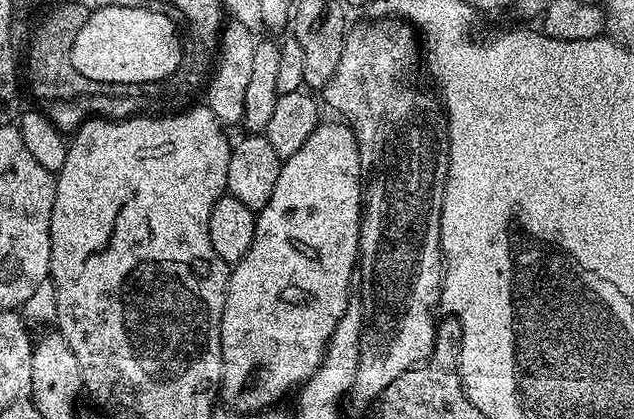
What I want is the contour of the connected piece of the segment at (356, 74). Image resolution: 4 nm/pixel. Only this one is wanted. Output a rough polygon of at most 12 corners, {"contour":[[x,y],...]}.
{"contour":[[405,19],[348,30],[323,96],[379,167],[357,370],[376,402],[437,339],[443,105]]}

